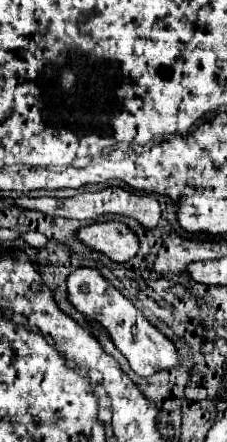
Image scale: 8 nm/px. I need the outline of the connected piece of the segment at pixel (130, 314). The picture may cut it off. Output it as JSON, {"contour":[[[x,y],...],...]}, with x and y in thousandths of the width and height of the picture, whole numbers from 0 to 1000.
{"contour":[[[348,604],[295,627],[295,681],[366,708],[383,722],[410,722],[454,735],[454,744],[480,753],[498,781],[551,803],[577,835],[612,853],[656,853],[709,835],[771,830],[789,821],[780,790],[762,771],[744,771],[709,749],[692,749],[595,695],[577,681],[559,681],[463,627],[445,627],[436,613]]]}

